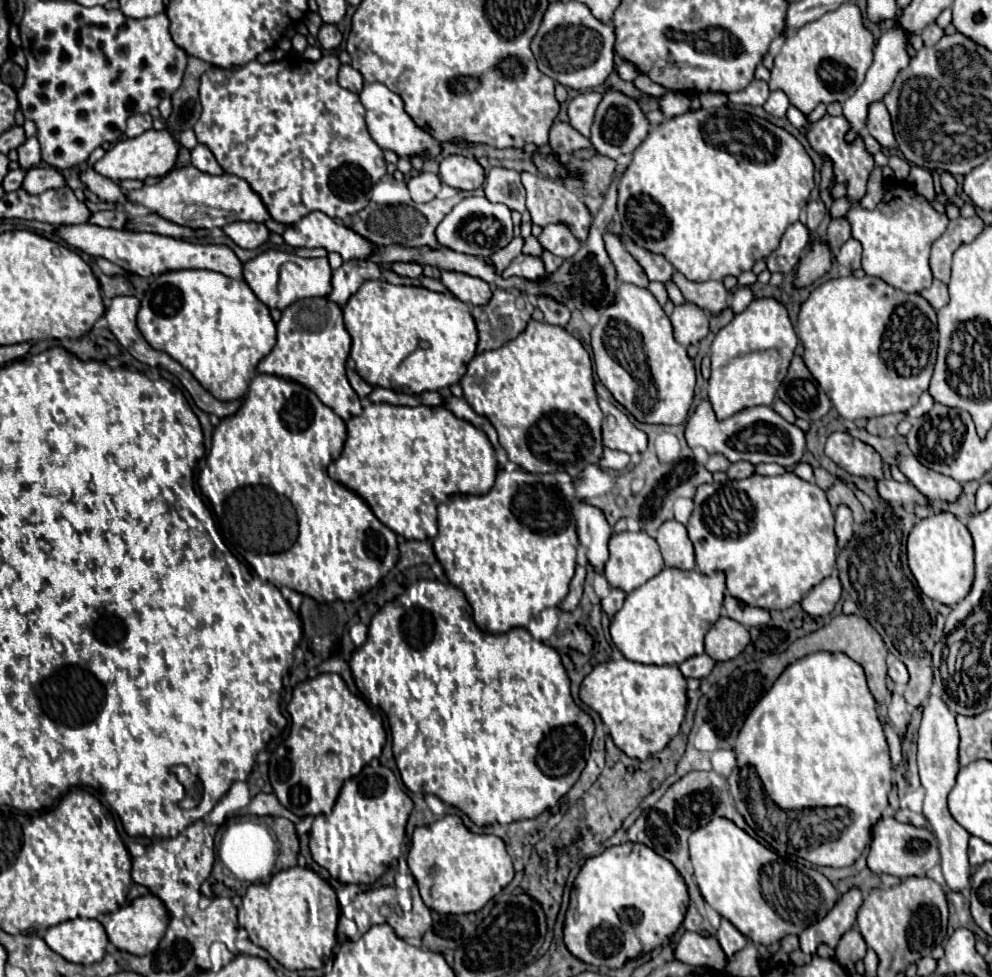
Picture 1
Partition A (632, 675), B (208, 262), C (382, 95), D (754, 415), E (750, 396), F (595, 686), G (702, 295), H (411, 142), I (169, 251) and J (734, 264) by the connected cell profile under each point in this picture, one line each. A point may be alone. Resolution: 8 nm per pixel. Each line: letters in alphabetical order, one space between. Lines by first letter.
A F
B I
C H
D
E
G
J

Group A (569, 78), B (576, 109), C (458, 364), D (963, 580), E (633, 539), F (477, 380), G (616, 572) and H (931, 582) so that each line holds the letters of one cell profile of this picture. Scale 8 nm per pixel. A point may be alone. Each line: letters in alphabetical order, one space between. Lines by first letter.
A
B
C
D H
E G
F

